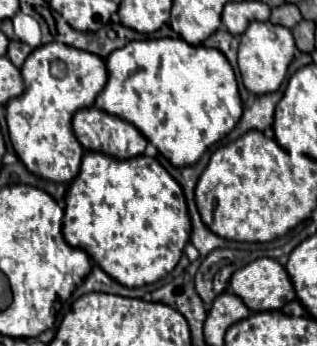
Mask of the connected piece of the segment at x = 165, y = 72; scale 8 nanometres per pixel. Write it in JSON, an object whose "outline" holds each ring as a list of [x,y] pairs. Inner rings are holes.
{"outline":[[[182,38],[132,40],[106,58],[108,82],[96,96],[96,108],[112,112],[130,124],[136,124],[144,138],[156,146],[158,153],[170,160],[172,166],[190,166],[222,136],[226,136],[242,116],[242,100],[234,70],[226,56],[208,46],[192,46]]]}

